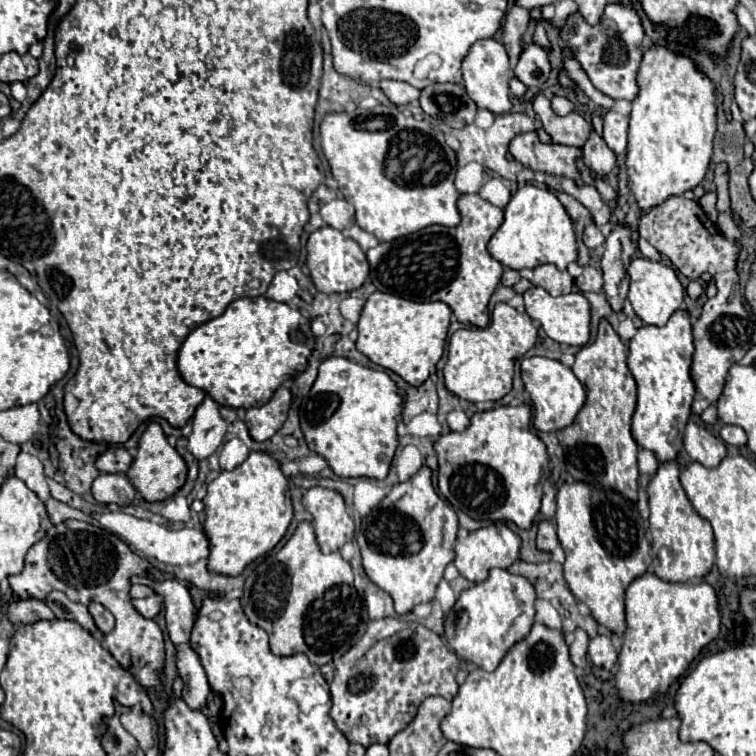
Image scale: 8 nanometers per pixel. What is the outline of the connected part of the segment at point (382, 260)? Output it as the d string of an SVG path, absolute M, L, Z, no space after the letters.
M461 195L457 207L461 213L457 227L431 225L369 249L369 277L381 293L395 293L417 303L443 301L451 307L459 323L483 329L489 323L489 297L497 289L503 273L503 265L487 251L489 239L503 223L503 209L487 203L481 195Z

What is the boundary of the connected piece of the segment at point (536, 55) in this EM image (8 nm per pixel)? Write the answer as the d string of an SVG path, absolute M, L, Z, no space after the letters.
M535 43L531 47L527 47L519 57L515 75L527 87L541 87L551 75L551 63L549 63L547 51Z

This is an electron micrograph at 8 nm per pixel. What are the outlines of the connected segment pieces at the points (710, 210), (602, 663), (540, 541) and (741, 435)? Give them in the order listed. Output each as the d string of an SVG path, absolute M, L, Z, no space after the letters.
M707 193L705 197L699 199L699 205L703 207L703 211L709 215L709 219L713 223L717 223L717 209L715 209L715 203L717 203L717 195L715 193Z
M597 635L589 643L589 657L597 667L611 669L613 661L617 661L617 651L611 645L611 639L607 635Z
M541 521L539 523L539 533L537 533L537 549L551 553L555 547L559 547L555 527L549 521Z
M723 425L721 427L721 439L729 445L735 445L735 447L741 447L747 443L747 435L741 427L737 425Z

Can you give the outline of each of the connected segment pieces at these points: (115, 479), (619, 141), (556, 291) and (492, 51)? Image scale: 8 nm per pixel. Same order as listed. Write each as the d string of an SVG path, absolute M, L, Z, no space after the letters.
M101 473L93 481L93 497L99 503L117 503L123 507L133 501L135 489L125 475Z
M607 111L603 115L603 139L613 153L625 153L627 149L627 127L629 119L621 113Z
M539 265L533 269L531 283L543 287L549 295L557 297L563 293L571 293L573 279L567 271L559 271L555 265Z
M483 39L469 49L469 55L463 61L463 83L467 95L477 103L477 107L487 109L491 113L509 113L513 107L509 99L509 79L511 79L509 57L499 41Z

